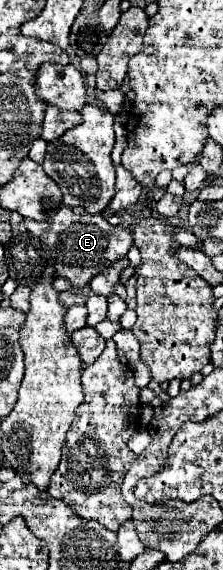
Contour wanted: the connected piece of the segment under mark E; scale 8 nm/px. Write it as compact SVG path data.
M71 207L57 209L47 221L41 223L25 219L25 225L31 235L41 239L47 255L55 261L57 275L69 279L73 283L73 289L83 289L85 285L89 285L93 275L97 275L97 271L101 271L103 265L111 265L119 257L127 255L133 243L133 237L127 229L119 225L117 227L109 225L103 219L103 215L89 215L89 213L77 215L73 213Z

